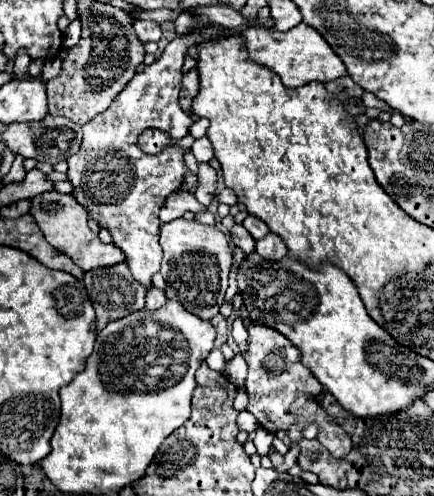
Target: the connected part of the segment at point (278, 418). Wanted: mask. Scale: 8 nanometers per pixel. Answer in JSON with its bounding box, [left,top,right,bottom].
[244,321,350,459]

